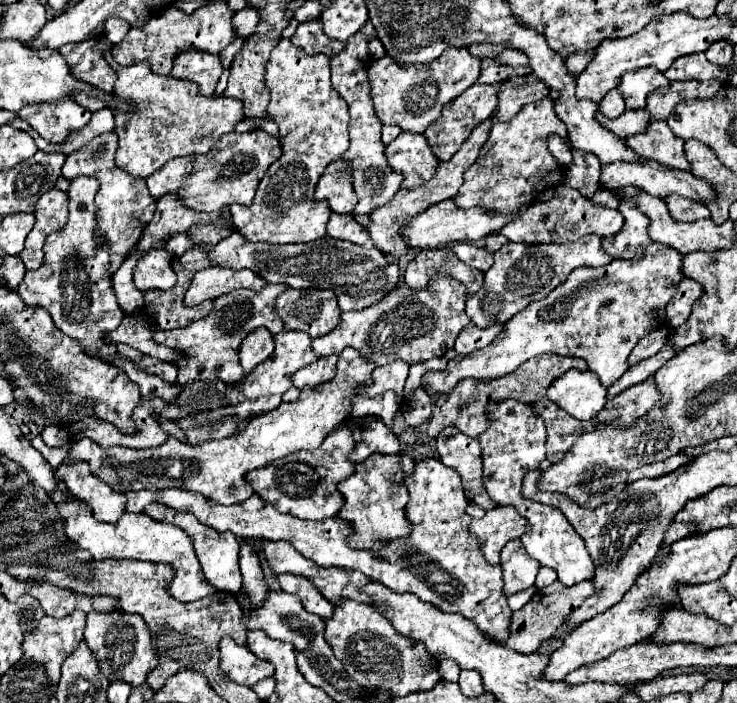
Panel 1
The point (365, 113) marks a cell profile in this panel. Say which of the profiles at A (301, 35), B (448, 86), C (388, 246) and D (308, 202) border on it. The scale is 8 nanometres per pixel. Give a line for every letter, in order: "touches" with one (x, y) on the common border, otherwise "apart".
A: touches (339, 52)
B: touches (370, 95)
C: touches (378, 206)
D: touches (346, 104)

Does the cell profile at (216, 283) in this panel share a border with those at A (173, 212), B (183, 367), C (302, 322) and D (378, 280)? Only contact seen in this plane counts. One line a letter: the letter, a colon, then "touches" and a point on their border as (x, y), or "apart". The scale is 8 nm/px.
A: apart
B: touches (240, 288)
C: apart
D: touches (244, 268)

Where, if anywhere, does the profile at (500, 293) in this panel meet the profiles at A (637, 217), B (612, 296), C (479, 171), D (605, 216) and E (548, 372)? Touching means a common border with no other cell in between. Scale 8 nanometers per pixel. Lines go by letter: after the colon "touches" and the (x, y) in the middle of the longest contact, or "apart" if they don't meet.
A: touches (605, 249)
B: touches (558, 285)
C: apart
D: touches (555, 243)
E: apart

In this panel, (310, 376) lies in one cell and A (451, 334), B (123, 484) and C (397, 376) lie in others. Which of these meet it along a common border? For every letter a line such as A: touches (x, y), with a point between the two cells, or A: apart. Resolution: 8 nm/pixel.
A: touches (328, 355)
B: touches (327, 380)
C: apart

